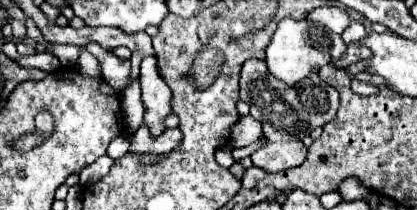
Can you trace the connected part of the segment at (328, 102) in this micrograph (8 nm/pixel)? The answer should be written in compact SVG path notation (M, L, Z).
M262 60L244 62L240 76L240 98L244 102L250 102L250 114L254 118L260 118L262 134L272 142L302 140L314 128L330 122L338 110L338 92L332 86L320 82L318 74L304 78L304 82L298 82L296 86L288 86L278 78L274 78L268 72L266 62Z

